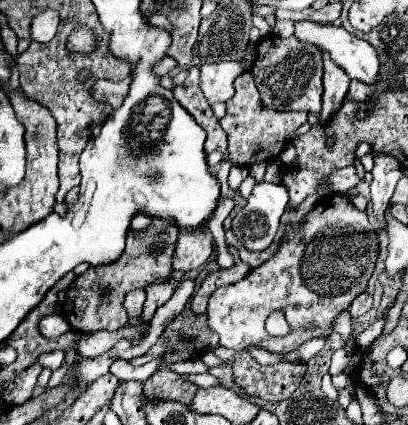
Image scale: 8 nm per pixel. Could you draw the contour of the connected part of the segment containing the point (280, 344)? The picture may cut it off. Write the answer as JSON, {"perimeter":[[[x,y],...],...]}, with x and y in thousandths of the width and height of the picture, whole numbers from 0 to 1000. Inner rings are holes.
{"perimeter":[[[801,459],[787,473],[772,478],[772,487],[748,506],[743,529],[699,534],[699,558],[679,586],[679,595],[650,614],[645,624],[625,628],[610,638],[610,647],[571,671],[537,675],[517,699],[512,699],[512,722],[507,722],[507,746],[512,746],[512,769],[537,788],[537,812],[556,821],[605,821],[615,812],[654,821],[659,831],[699,835],[723,826],[738,807],[752,798],[792,793],[801,798],[811,788],[811,769],[841,727],[860,718],[860,708],[900,680],[900,661],[914,647],[919,614],[929,600],[929,562],[914,539],[914,529],[900,515],[895,496],[880,496],[860,473],[850,473],[846,459]],[[669,732],[694,732],[699,751],[718,769],[718,779],[699,793],[664,793],[650,779],[650,751]],[[757,760],[777,760],[777,774],[752,779],[748,769]]]}

